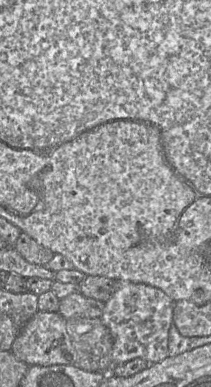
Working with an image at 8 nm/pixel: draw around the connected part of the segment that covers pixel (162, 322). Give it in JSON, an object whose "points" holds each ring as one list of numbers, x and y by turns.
{"points":[[115,280,115,292,105,302,100,317,113,337,113,365,123,364,134,358,150,363,161,362,169,356,169,329,173,322,174,301,161,289,126,280]]}

